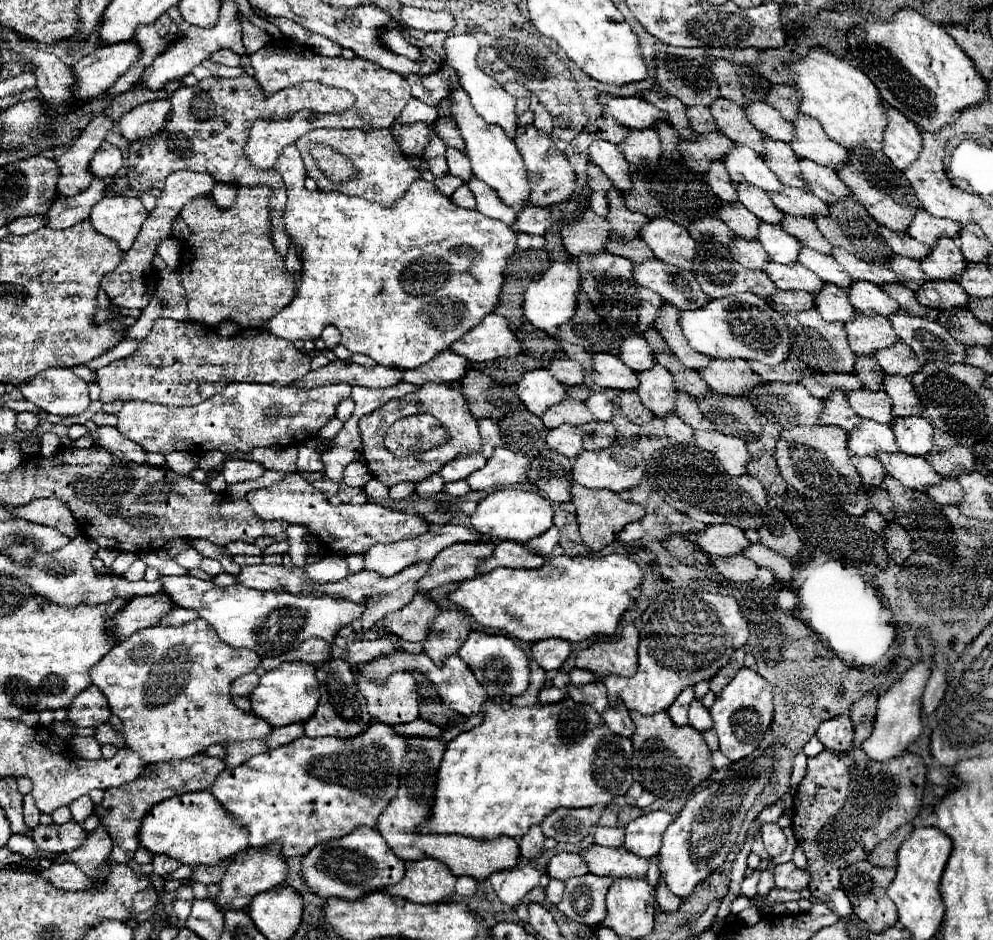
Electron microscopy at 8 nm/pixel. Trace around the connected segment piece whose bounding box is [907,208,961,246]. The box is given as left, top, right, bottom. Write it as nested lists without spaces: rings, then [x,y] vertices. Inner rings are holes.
[[[917,210],[915,218],[911,220],[911,226],[907,228],[907,234],[927,246],[935,244],[937,238],[947,236],[947,238],[955,238],[961,230],[961,224],[949,218],[935,218],[931,214],[927,214],[927,210]]]

